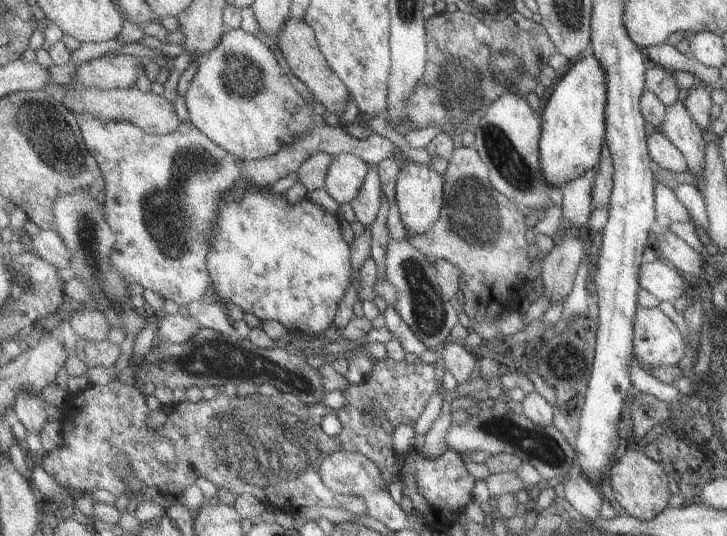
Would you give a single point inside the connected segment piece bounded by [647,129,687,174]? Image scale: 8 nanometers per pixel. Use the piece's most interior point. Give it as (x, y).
(660, 150)

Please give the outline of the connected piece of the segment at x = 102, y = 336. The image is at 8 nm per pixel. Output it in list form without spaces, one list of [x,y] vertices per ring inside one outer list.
[[[84,308],[80,312],[75,311],[71,315],[70,323],[79,338],[97,342],[107,341],[112,330],[108,316],[98,309]]]

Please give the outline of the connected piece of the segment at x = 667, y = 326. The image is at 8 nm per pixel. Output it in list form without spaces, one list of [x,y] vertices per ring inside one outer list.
[[[638,306],[633,336],[634,357],[643,368],[677,366],[685,356],[684,336],[659,307]]]

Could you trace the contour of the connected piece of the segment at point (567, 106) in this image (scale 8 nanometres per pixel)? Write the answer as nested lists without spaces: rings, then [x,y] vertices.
[[[589,51],[570,64],[549,94],[541,114],[540,166],[549,187],[564,187],[568,180],[597,167],[605,144],[606,72]]]

